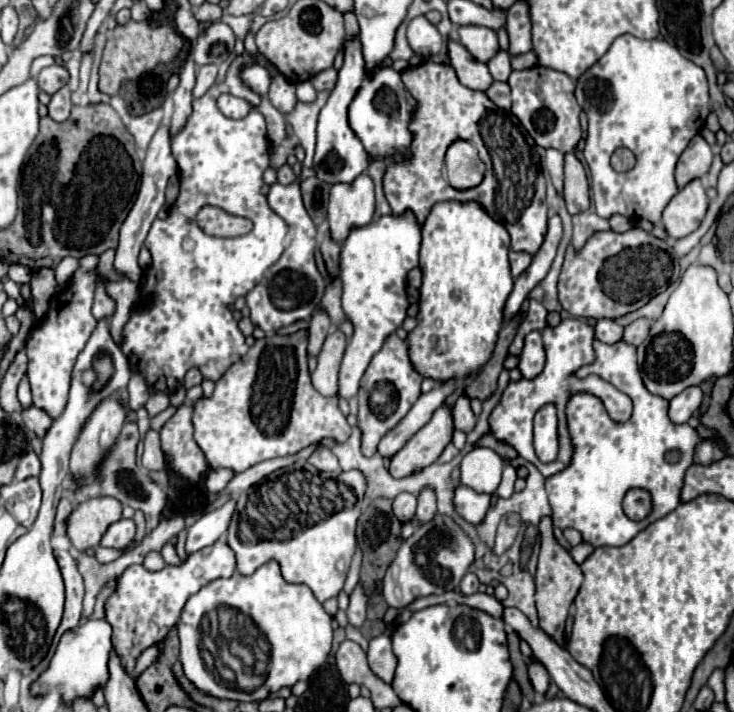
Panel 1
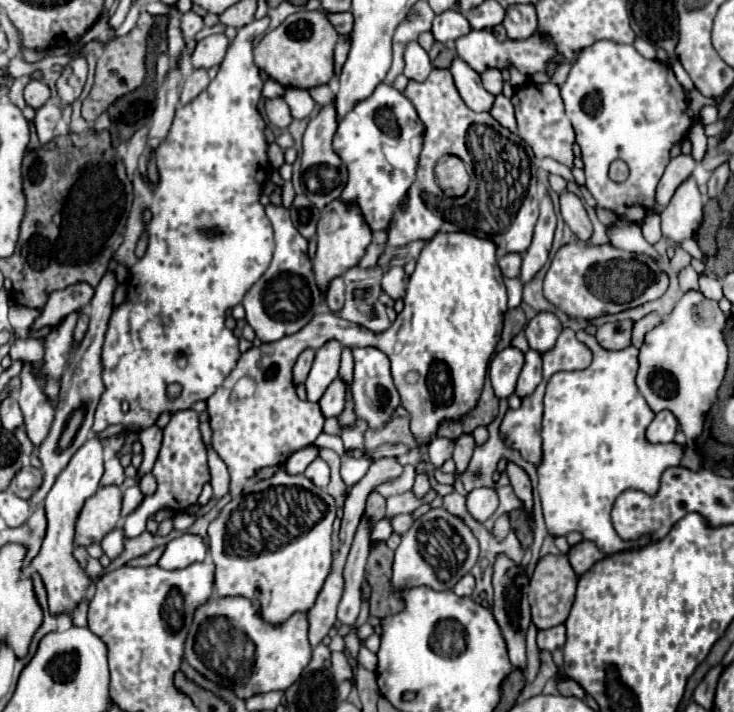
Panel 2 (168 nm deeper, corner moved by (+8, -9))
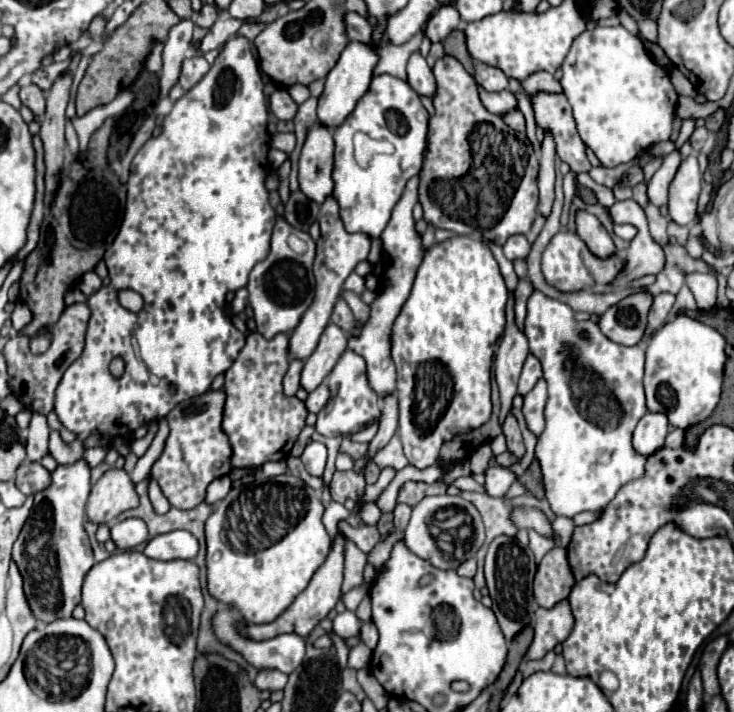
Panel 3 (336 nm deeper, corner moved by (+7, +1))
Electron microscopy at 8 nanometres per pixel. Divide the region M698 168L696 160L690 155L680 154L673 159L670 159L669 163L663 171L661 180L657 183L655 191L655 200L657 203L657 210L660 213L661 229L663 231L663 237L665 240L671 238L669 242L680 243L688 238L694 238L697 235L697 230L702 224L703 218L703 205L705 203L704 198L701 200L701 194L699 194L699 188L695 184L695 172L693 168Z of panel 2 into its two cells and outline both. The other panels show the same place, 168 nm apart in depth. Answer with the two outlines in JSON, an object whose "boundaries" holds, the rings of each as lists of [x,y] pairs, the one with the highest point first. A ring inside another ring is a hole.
{"boundaries":[[[[680,154],[670,159],[665,167],[665,171],[663,171],[661,180],[657,183],[655,191],[657,210],[669,204],[671,197],[675,194],[675,190],[679,188],[681,183],[685,182],[692,174],[695,174],[696,171],[693,171],[695,167],[697,169],[698,164],[690,155]]],[[[692,174],[682,182],[669,204],[658,210],[661,219],[661,229],[665,240],[680,243],[688,238],[694,238],[702,224],[704,198],[701,200],[699,188],[695,184],[696,176]]]]}

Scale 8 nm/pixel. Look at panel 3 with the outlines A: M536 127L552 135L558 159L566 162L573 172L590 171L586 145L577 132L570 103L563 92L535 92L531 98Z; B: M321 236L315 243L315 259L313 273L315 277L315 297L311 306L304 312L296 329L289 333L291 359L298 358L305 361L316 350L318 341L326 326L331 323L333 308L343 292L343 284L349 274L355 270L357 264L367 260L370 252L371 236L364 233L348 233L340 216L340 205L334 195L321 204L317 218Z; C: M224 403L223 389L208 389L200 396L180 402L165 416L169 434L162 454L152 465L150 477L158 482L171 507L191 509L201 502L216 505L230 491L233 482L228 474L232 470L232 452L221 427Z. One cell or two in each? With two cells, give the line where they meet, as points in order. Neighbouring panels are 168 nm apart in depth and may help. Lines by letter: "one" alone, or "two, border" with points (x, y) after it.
A: one
B: one
C: two, border (227, 475), (216, 477), (207, 486), (204, 496), (205, 501)

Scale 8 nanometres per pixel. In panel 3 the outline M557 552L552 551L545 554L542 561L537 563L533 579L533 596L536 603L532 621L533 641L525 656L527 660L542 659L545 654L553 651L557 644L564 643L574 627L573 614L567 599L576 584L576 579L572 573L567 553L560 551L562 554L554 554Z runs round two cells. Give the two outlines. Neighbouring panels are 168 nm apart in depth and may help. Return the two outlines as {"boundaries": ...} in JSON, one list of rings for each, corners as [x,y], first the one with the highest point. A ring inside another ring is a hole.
{"boundaries":[[[[560,551],[562,554],[554,554],[557,552],[545,554],[542,561],[537,563],[533,579],[536,607],[554,608],[558,602],[568,599],[570,591],[576,584],[567,553]]],[[[568,600],[558,602],[554,608],[534,608],[533,641],[525,659],[539,660],[553,651],[557,644],[564,643],[574,627],[573,614]]]]}

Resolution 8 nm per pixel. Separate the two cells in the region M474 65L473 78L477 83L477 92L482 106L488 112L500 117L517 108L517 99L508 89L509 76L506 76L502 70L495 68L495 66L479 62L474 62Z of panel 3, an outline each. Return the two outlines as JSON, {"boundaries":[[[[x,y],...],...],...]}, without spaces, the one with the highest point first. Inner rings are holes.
{"boundaries":[[[[474,62],[474,65],[473,78],[477,85],[483,86],[487,92],[500,92],[500,90],[508,89],[509,76],[506,76],[502,70],[479,62]]],[[[477,85],[477,92],[482,106],[488,112],[500,117],[518,106],[515,95],[509,89],[500,90],[500,92],[487,92],[487,90],[483,89],[483,86]]]]}

